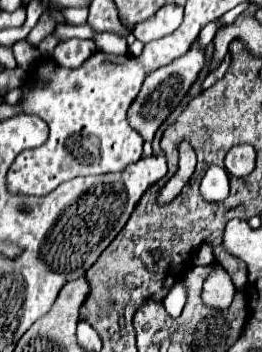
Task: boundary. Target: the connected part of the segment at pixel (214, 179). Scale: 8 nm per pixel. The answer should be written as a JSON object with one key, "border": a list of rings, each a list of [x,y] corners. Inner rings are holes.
{"border":[[[210,166],[200,182],[200,194],[208,202],[224,200],[228,196],[228,174],[220,166]]]}

